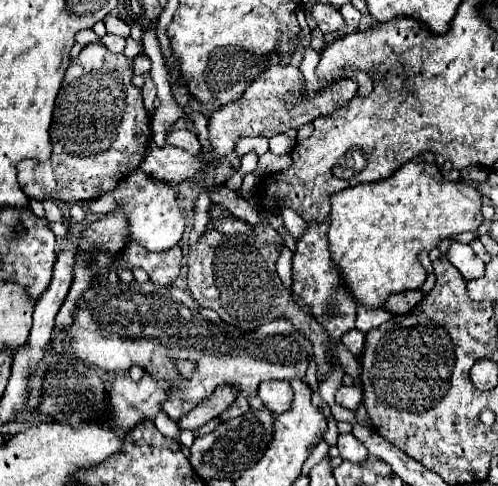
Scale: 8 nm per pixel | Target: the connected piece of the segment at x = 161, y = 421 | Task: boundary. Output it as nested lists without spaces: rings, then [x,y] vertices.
[[[160,411],[160,415],[156,415],[154,423],[156,423],[156,427],[158,427],[158,429],[160,429],[160,431],[162,431],[164,435],[168,435],[168,437],[174,437],[174,439],[178,439],[180,431],[178,431],[176,423],[172,423],[172,419],[168,419],[168,415],[164,415],[164,411]]]

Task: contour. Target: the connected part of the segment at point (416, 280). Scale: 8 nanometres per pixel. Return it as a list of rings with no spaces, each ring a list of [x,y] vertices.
[[[420,161],[404,163],[388,179],[364,183],[332,193],[330,205],[332,205],[328,219],[330,257],[338,267],[344,287],[352,293],[358,305],[364,305],[368,309],[380,309],[382,303],[394,293],[422,287],[426,279],[426,271],[418,261],[418,253],[422,249],[430,251],[438,247],[442,239],[458,235],[462,231],[476,231],[482,225],[482,213],[480,213],[482,201],[478,199],[478,191],[474,191],[466,183],[452,183],[442,179],[440,169],[436,165],[420,163]]]

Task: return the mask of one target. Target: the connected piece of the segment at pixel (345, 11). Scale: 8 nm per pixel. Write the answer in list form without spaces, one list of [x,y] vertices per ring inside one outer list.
[[[350,3],[342,5],[342,7],[340,7],[340,13],[342,13],[342,17],[344,17],[344,27],[342,27],[340,31],[336,31],[336,35],[344,37],[344,35],[350,35],[350,33],[358,31],[358,21],[360,21],[362,13],[356,11]]]

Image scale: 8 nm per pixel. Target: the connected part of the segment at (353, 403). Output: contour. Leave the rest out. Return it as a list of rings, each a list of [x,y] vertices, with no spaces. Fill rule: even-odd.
[[[342,385],[338,391],[336,391],[336,403],[350,409],[350,411],[356,411],[358,405],[362,403],[362,387],[358,385]]]

